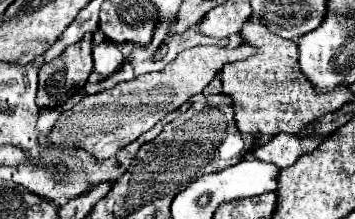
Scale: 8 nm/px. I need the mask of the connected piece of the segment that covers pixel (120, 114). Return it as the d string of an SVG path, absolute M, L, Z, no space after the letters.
M195 46L183 50L161 72L149 72L129 82L119 82L109 90L83 96L69 110L63 110L59 114L59 120L55 122L47 138L49 142L53 142L53 146L81 148L89 152L97 162L111 158L125 144L141 136L141 132L147 132L169 112L185 104L193 94L199 94L227 62L241 60L251 54L253 48L249 46L239 46L235 50L225 50L219 46Z

